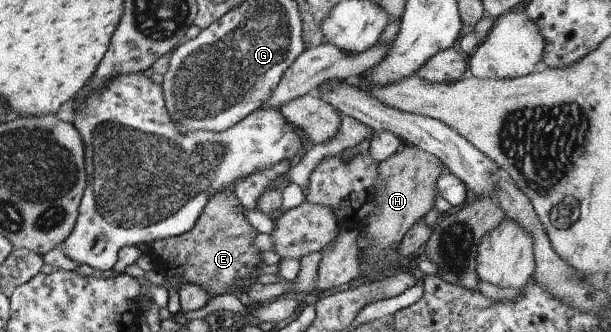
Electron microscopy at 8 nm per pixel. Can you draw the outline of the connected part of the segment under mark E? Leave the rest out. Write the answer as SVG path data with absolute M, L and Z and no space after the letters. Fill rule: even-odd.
M218 190L217 194L214 194L205 204L197 222L190 231L173 238L155 240L147 247L146 253L152 259L154 269L166 279L165 284L168 283L176 291L179 290L179 280L187 280L187 282L197 284L203 290L207 290L207 294L211 297L234 293L242 298L242 292L237 293L236 291L243 291L249 284L256 282L255 266L263 263L261 251L253 246L253 238L256 233L243 216L243 207L232 190Z

